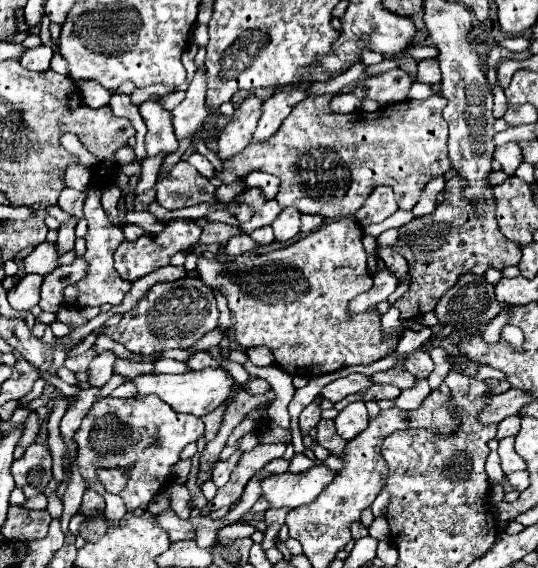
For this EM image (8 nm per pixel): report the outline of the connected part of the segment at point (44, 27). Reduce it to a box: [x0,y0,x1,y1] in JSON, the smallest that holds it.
[41,16,59,52]

